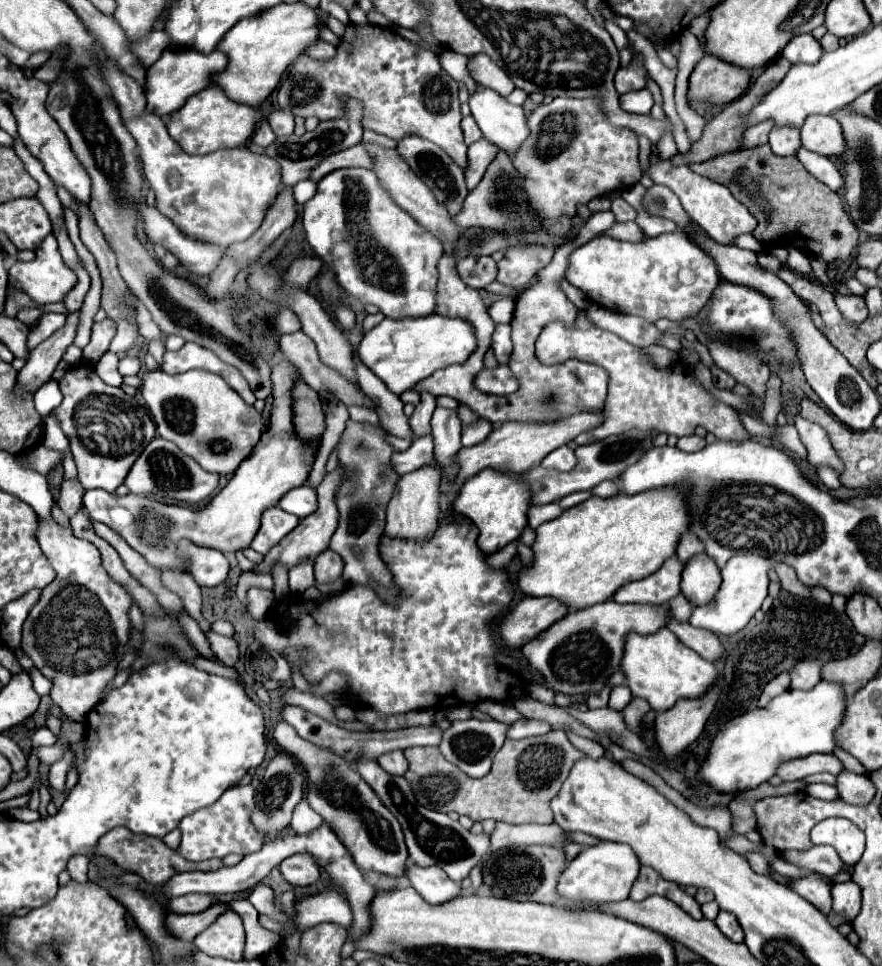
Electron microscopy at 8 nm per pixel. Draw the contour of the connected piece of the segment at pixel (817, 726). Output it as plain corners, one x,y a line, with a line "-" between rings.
821,681
815,689
781,693
763,709
751,709
729,719
713,737
705,759
699,767
699,777
717,793
737,793
755,789
769,781
781,763
807,757
811,753
831,753
837,743
833,731
839,727
845,713
843,689
835,683

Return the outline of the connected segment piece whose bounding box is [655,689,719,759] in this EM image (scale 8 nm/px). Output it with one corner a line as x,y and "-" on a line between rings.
719,689
703,701
677,701
667,713
655,717
655,743
667,759
685,751
703,733
717,697

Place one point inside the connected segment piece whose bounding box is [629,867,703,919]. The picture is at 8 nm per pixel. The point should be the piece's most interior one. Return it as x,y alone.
648,883

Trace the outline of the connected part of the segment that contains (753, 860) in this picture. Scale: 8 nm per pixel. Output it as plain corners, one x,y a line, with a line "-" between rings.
751,853
751,855
747,855
747,861
749,861
749,865
751,865
757,873
761,873
761,875
771,875
765,855
761,855
761,853

